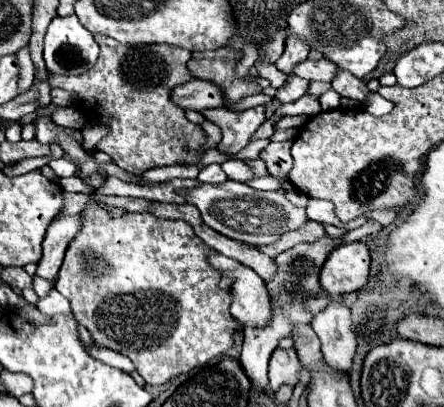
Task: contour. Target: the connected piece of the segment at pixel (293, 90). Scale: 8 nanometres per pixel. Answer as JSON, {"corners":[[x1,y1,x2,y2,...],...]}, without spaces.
{"corners":[[291,75,291,81,287,85,283,85,281,89,277,89,275,99,279,99,279,103,291,103,295,99,299,99,303,93,307,93,309,83,299,79,297,75]]}

